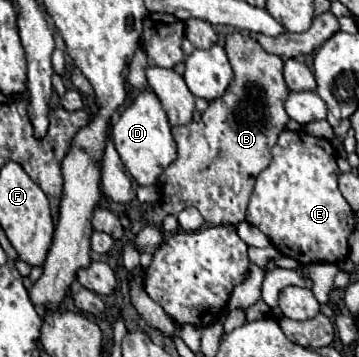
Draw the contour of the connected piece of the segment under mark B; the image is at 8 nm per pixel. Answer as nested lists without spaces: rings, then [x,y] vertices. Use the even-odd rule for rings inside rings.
[[[241,32],[227,36],[225,50],[233,64],[233,84],[229,92],[209,102],[201,122],[193,120],[191,124],[171,128],[179,152],[177,160],[159,178],[163,202],[147,212],[153,224],[161,224],[163,216],[177,214],[185,206],[195,206],[209,224],[241,224],[255,178],[269,166],[273,158],[271,150],[289,122],[283,108],[289,96],[283,80],[283,60],[275,54],[267,54],[249,34]]]

